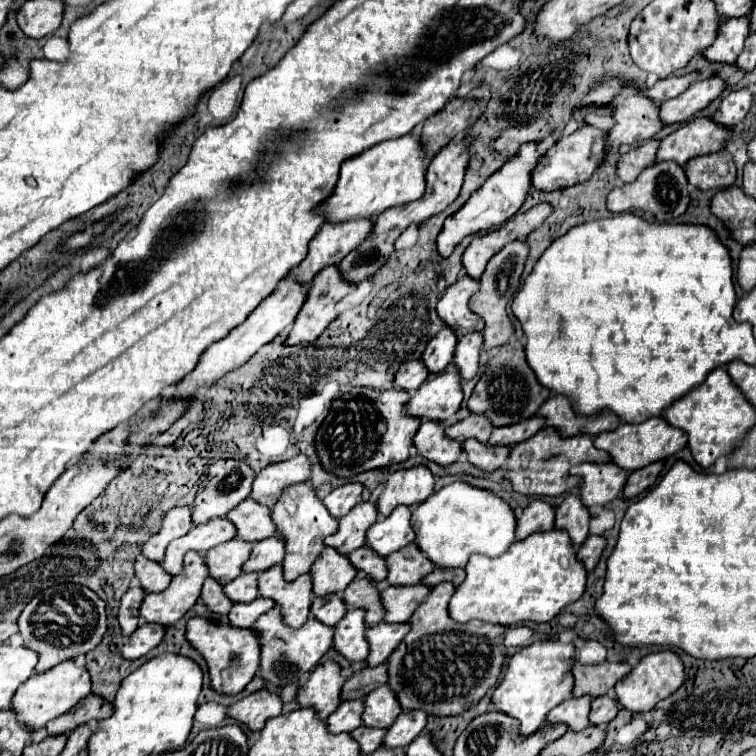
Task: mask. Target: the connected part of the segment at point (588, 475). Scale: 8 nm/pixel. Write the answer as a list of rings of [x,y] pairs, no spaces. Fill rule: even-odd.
[[[611,462],[607,464],[579,464],[573,466],[569,470],[569,474],[579,476],[581,484],[579,484],[579,496],[583,506],[591,508],[593,504],[609,504],[611,500],[615,500],[627,480],[627,472],[619,470],[619,466],[611,466]]]

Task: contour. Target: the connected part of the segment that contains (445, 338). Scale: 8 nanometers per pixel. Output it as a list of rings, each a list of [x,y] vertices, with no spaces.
[[[441,330],[435,338],[429,340],[429,344],[421,356],[429,374],[439,374],[449,366],[453,352],[455,352],[455,342],[457,342],[457,338],[455,338],[455,334],[451,334],[451,330]]]

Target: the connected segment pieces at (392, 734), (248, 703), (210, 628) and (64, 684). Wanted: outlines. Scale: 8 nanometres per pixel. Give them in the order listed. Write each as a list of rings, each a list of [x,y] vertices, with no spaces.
[[[411,710],[397,716],[393,726],[387,730],[383,738],[383,746],[387,748],[407,748],[425,728],[427,714],[423,710]]]
[[[259,690],[231,704],[227,708],[227,716],[231,716],[233,720],[245,724],[249,730],[255,732],[255,730],[263,730],[269,718],[275,718],[277,714],[281,714],[281,708],[283,708],[283,702],[277,694]]]
[[[193,616],[187,622],[187,642],[203,656],[209,668],[209,686],[217,694],[239,694],[255,676],[259,662],[259,642],[255,642],[253,630],[233,630],[229,624],[213,624],[205,618]]]
[[[71,660],[71,662],[61,662],[59,666],[51,668],[45,674],[33,674],[13,696],[11,708],[17,714],[17,722],[31,730],[37,732],[45,728],[45,724],[65,712],[69,712],[79,700],[83,700],[91,692],[91,678],[87,674],[87,668],[81,660]]]

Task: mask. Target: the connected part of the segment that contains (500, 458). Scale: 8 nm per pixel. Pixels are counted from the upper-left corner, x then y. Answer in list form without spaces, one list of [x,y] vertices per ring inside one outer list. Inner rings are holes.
[[[473,438],[471,440],[463,440],[461,444],[463,452],[467,452],[467,460],[477,466],[479,470],[483,472],[493,472],[497,468],[501,468],[507,460],[507,454],[509,454],[509,448],[503,446],[503,448],[491,448],[487,444],[481,444],[481,442],[475,442]]]

